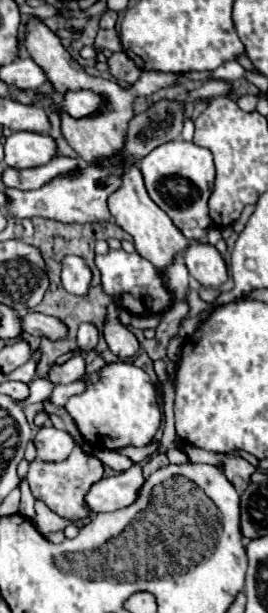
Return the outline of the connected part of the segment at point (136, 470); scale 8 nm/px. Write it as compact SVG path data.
M135 463L129 471L101 479L89 487L85 493L85 505L91 513L117 511L131 505L137 499L137 491L145 481L141 475L143 463Z

